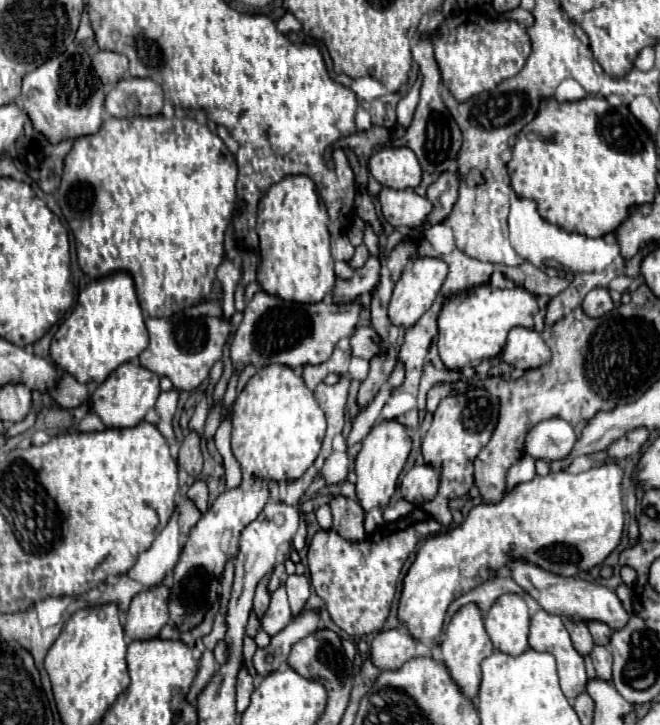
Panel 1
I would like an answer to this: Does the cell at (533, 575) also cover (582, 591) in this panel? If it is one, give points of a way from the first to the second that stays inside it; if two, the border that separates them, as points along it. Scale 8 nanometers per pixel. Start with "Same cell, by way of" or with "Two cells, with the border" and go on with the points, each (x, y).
Same cell, by way of (576, 588)

